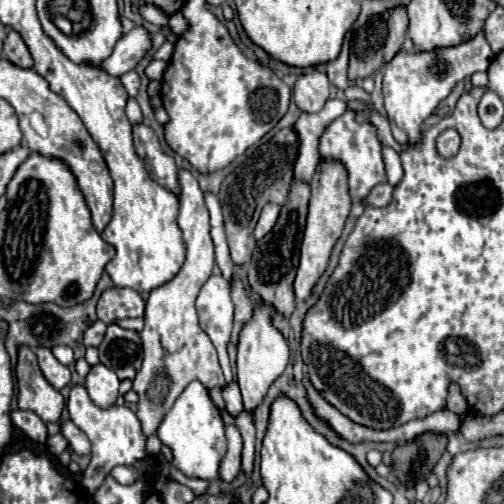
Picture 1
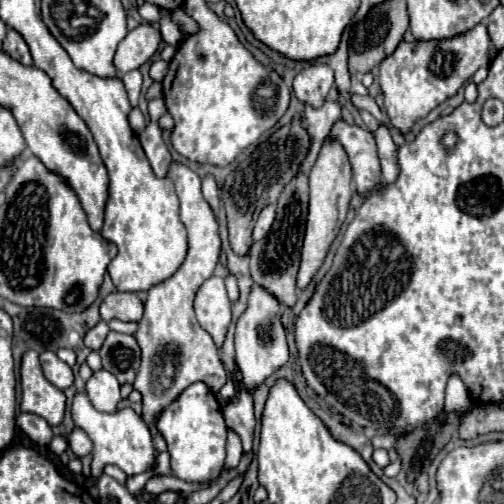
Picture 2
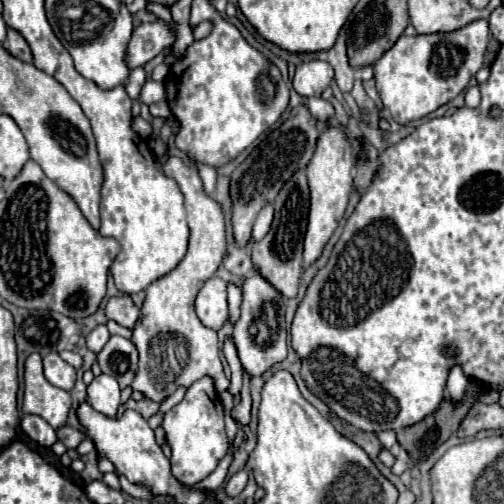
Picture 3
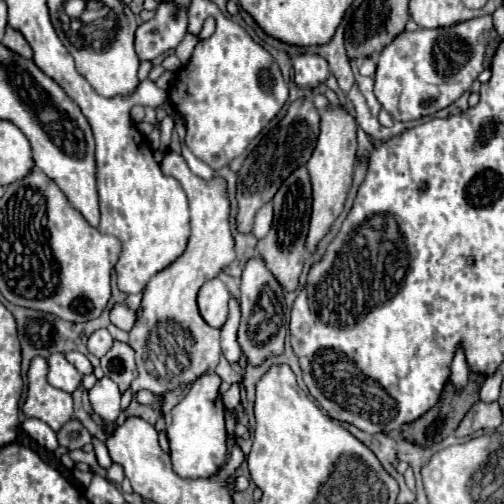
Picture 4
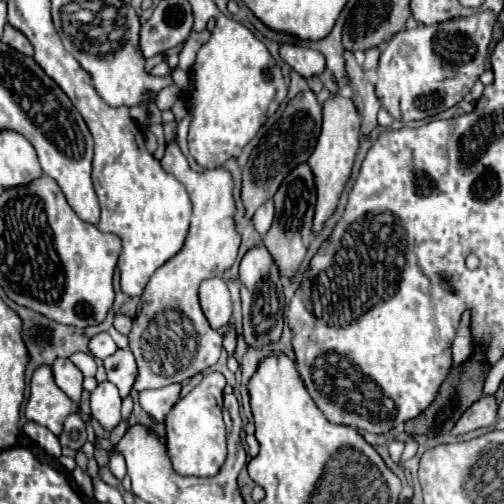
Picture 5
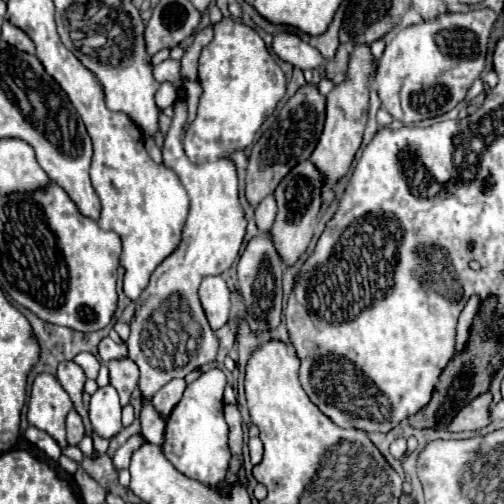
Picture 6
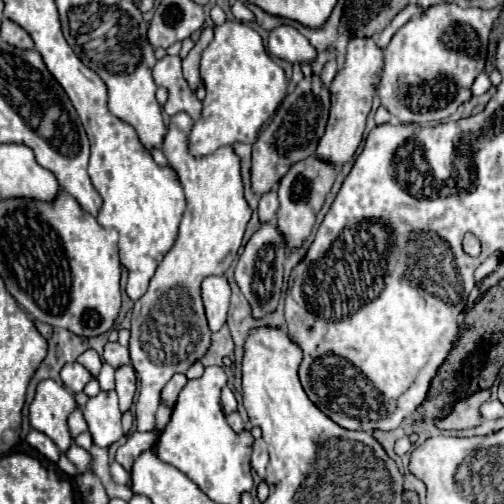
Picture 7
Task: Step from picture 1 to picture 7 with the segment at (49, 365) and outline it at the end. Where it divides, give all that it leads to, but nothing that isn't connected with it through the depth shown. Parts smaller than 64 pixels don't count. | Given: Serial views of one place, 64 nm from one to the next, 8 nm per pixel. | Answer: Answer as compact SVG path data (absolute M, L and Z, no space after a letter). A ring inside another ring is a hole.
M72 362L72 364L66 364L60 372L62 376L62 382L66 388L70 388L72 392L82 392L84 386L92 380L92 374L78 362Z

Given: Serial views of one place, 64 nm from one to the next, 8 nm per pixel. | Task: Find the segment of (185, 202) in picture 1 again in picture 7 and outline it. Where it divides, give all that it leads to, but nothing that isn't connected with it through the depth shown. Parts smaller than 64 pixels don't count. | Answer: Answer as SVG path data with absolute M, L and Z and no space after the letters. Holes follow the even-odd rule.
M186 112L172 116L162 152L176 170L186 194L186 212L174 246L160 262L148 292L136 300L132 310L130 358L140 378L140 398L136 402L136 430L154 431L156 410L166 382L176 372L186 372L210 348L210 330L200 300L200 282L212 274L224 274L242 244L250 206L244 198L240 156L232 146L222 146L214 154L194 158L188 150L188 134L194 120Z

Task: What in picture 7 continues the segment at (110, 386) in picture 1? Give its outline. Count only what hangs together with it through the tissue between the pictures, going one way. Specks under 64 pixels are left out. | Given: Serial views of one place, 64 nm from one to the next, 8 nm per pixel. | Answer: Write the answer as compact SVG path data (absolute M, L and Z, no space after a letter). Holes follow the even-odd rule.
M100 392L98 396L88 400L82 412L96 446L108 448L110 444L118 442L124 436L116 392Z

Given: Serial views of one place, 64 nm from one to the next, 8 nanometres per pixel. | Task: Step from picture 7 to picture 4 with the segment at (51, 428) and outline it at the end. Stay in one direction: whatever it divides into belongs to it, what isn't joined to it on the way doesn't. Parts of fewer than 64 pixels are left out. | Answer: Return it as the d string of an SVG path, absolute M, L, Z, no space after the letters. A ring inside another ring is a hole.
M32 360L32 368L28 370L28 398L24 402L24 414L28 418L38 418L46 422L54 432L62 428L72 418L72 396L64 390L58 390L48 384L48 364L46 360Z

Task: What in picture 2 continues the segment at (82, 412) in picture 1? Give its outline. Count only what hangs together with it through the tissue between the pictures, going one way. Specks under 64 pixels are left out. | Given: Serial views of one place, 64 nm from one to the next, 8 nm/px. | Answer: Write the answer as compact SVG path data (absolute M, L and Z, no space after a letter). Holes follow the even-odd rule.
M76 394L74 402L72 402L72 418L74 418L74 424L78 428L82 428L88 434L88 438L94 442L92 476L86 480L88 486L98 482L102 468L106 464L118 466L120 470L124 470L126 476L136 476L136 474L142 474L146 470L154 470L158 454L156 454L156 448L152 444L150 428L142 420L142 416L138 416L132 408L124 408L116 414L102 414L90 404L86 394Z

